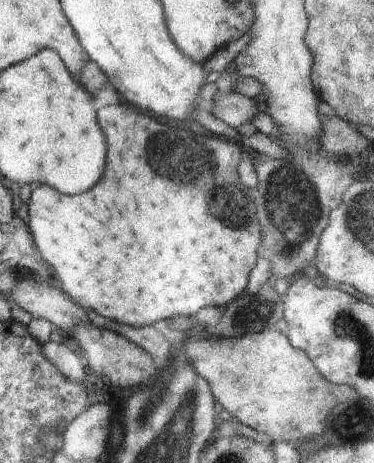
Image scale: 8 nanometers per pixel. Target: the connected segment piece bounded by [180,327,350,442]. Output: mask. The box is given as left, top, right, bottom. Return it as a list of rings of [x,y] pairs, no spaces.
[[[275,327],[266,329],[265,332],[244,334],[240,338],[198,335],[188,339],[184,348],[180,350],[186,354],[194,372],[209,384],[214,400],[218,401],[235,421],[270,436],[274,442],[302,440],[316,434],[320,436],[326,428],[328,412],[336,404],[348,400],[348,394],[350,394],[350,388],[342,388],[342,386],[326,382],[318,374],[310,358],[302,350],[292,348],[287,335]]]

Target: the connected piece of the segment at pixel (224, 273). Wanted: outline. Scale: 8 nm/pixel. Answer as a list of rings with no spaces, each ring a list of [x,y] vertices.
[[[126,104],[100,108],[98,120],[102,124],[102,130],[104,130],[104,136],[108,142],[108,152],[106,152],[106,172],[104,172],[102,180],[96,184],[96,188],[92,188],[90,192],[84,192],[80,196],[64,196],[64,194],[52,192],[52,188],[46,188],[46,186],[38,186],[38,188],[33,186],[28,203],[29,222],[27,225],[30,227],[42,258],[54,268],[54,276],[60,280],[63,292],[84,309],[94,310],[96,314],[100,314],[104,318],[110,318],[113,322],[120,324],[129,324],[131,327],[152,325],[158,320],[166,320],[168,316],[174,317],[176,314],[196,315],[198,310],[204,306],[224,308],[242,295],[247,287],[250,271],[261,256],[262,240],[260,224],[255,215],[256,208],[252,202],[252,192],[240,182],[237,171],[242,158],[238,143],[218,136],[200,136],[186,128],[172,126],[168,122],[158,122]]]

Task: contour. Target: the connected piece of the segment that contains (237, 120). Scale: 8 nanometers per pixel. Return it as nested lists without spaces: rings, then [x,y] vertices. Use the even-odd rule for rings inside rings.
[[[236,92],[229,96],[220,96],[216,104],[216,118],[232,128],[240,128],[247,122],[252,123],[258,113],[262,112],[260,101]]]

